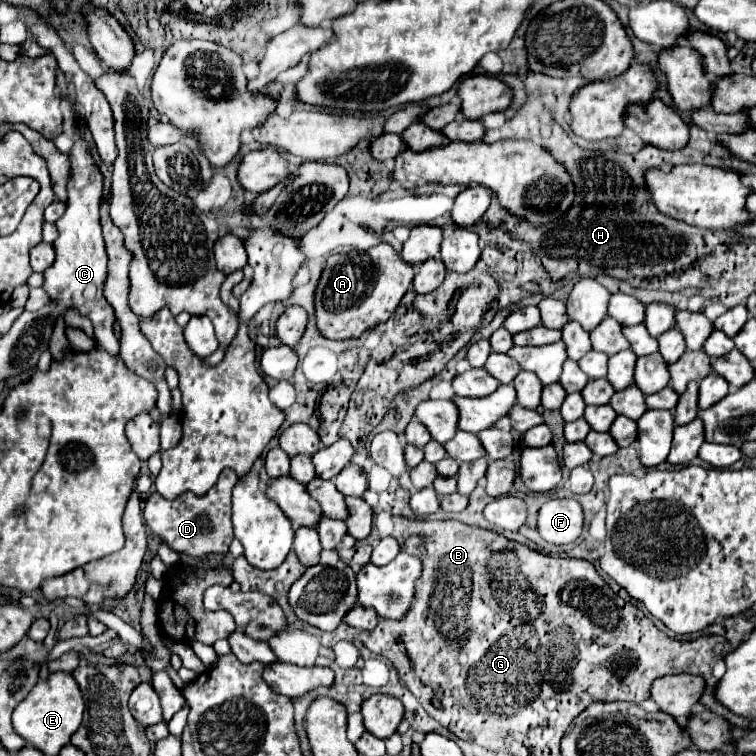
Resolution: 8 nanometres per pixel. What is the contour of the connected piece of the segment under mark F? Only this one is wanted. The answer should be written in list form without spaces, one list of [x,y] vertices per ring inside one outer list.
[[[575,498],[549,500],[539,510],[539,534],[549,544],[571,544],[581,536],[583,508]]]

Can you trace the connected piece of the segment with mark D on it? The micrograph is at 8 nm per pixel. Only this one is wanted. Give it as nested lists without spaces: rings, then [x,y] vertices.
[[[223,470],[223,474],[219,476],[217,484],[203,496],[203,498],[197,498],[195,494],[187,492],[187,494],[181,494],[179,498],[175,500],[163,500],[159,492],[151,494],[147,504],[145,504],[145,522],[147,526],[157,534],[161,536],[173,550],[177,552],[183,552],[187,556],[197,556],[199,560],[209,556],[209,554],[227,554],[229,552],[229,544],[233,540],[233,526],[231,526],[231,490],[233,486],[237,484],[237,474],[233,470]]]

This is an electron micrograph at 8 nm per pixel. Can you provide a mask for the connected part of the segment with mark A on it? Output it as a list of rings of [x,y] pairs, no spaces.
[[[379,244],[365,252],[353,250],[349,254],[333,254],[325,264],[315,294],[317,328],[331,340],[359,338],[365,330],[375,328],[395,312],[413,276],[413,264],[405,262],[389,244]]]

